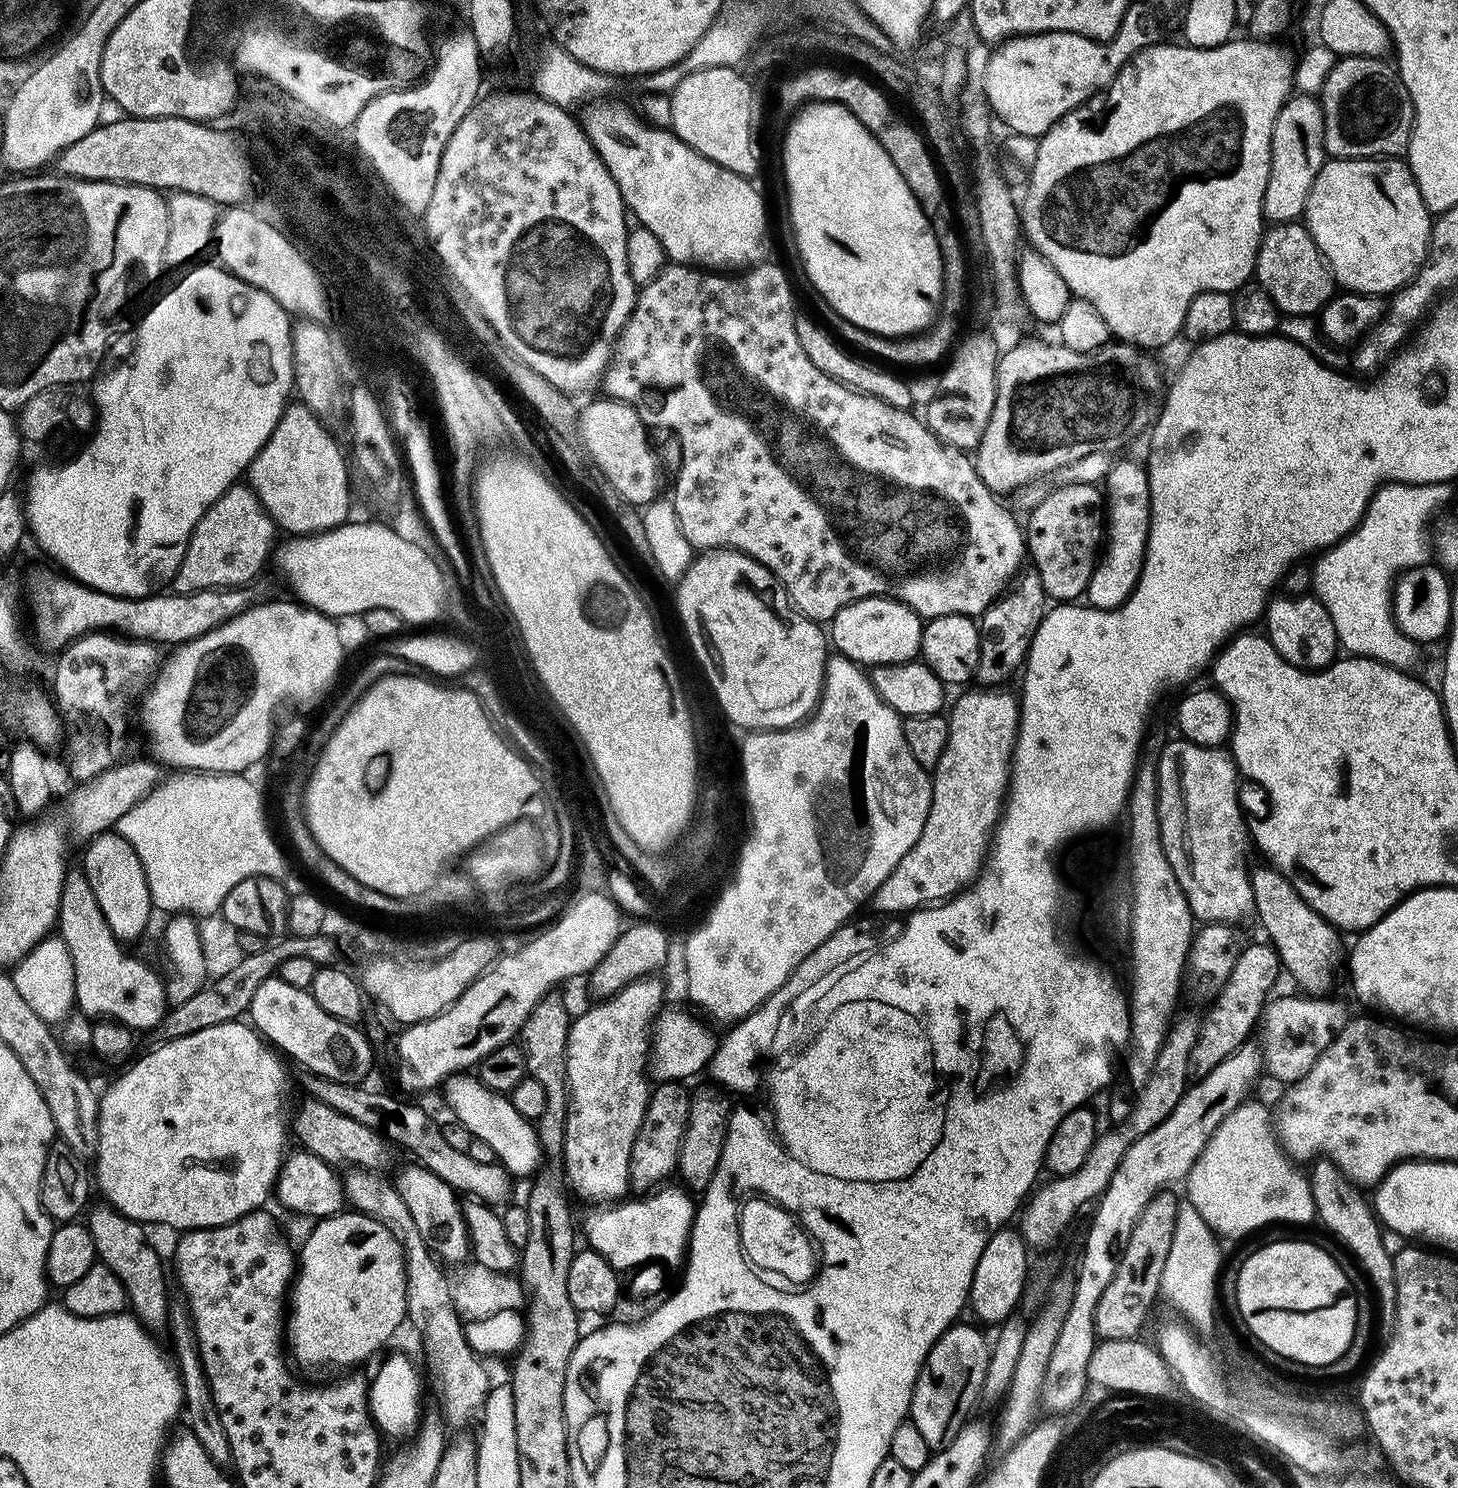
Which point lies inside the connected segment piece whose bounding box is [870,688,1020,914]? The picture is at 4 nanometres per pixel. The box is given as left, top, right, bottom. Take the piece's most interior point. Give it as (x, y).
(970, 780)

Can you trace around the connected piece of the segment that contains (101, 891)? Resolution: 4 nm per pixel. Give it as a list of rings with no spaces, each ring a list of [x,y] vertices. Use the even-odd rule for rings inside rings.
[[[109,830],[92,837],[85,848],[88,849],[84,852],[82,867],[110,930],[121,942],[138,939],[147,930],[148,919],[154,915],[154,909],[146,874],[142,870],[142,862],[138,862],[134,846],[114,830]]]

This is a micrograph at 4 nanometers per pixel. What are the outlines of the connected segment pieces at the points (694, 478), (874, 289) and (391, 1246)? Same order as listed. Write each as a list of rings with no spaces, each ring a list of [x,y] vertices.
[[[761,262],[749,267],[743,274],[717,274],[712,270],[701,270],[696,266],[687,264],[669,263],[658,273],[649,284],[643,285],[637,291],[636,305],[632,308],[632,313],[636,316],[636,360],[620,360],[620,356],[613,353],[612,360],[608,364],[602,377],[602,388],[608,392],[607,395],[613,400],[621,400],[632,405],[632,408],[640,416],[641,422],[649,429],[669,428],[676,435],[676,440],[680,443],[680,473],[676,476],[676,485],[672,488],[670,499],[674,510],[678,514],[679,525],[682,532],[686,534],[686,540],[690,542],[693,550],[708,552],[711,548],[733,548],[739,552],[745,552],[750,558],[757,560],[762,566],[766,566],[774,575],[784,583],[792,604],[803,616],[817,622],[831,622],[850,602],[870,598],[871,596],[890,596],[892,599],[910,606],[921,618],[931,618],[942,614],[962,614],[973,618],[980,618],[984,611],[1003,594],[1009,591],[1010,585],[1017,579],[1022,565],[1026,560],[1026,536],[1022,531],[1022,524],[1015,520],[1002,505],[999,504],[997,497],[978,478],[973,457],[967,451],[955,448],[954,445],[942,443],[942,441],[928,428],[927,424],[918,415],[911,416],[913,413],[906,408],[895,408],[894,406],[882,402],[874,396],[868,396],[865,392],[855,392],[853,388],[848,388],[842,382],[827,376],[814,362],[810,360],[810,354],[806,354],[806,349],[802,346],[802,338],[798,338],[798,326],[796,318],[796,296],[792,293],[792,284],[788,281],[788,276],[776,264]]]
[[[809,102],[795,113],[792,125],[784,136],[784,180],[788,183],[788,212],[792,215],[792,228],[796,231],[796,248],[800,251],[800,260],[812,279],[812,284],[828,299],[828,304],[839,315],[859,328],[875,332],[878,336],[889,338],[911,338],[937,323],[936,311],[940,308],[940,296],[944,291],[944,266],[940,257],[940,247],[932,229],[929,213],[916,200],[916,195],[906,186],[906,178],[898,170],[878,138],[844,104],[831,102]]]
[[[345,1210],[315,1221],[312,1233],[298,1248],[298,1271],[290,1289],[290,1311],[286,1316],[292,1352],[304,1368],[324,1368],[331,1362],[340,1370],[368,1360],[396,1331],[407,1317],[407,1272],[398,1242],[365,1212]]]

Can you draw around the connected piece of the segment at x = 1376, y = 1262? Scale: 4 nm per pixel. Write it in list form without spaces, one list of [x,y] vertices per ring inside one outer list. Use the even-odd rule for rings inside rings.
[[[1323,1158],[1317,1159],[1311,1165],[1310,1183],[1313,1194],[1313,1204],[1316,1207],[1315,1215],[1325,1224],[1338,1239],[1344,1243],[1344,1248],[1360,1263],[1362,1271],[1368,1275],[1372,1283],[1375,1303],[1378,1305],[1378,1318],[1385,1326],[1396,1322],[1396,1283],[1394,1282],[1393,1253],[1388,1253],[1384,1245],[1385,1233],[1377,1220],[1367,1199],[1360,1197],[1361,1189],[1353,1184],[1347,1176],[1340,1173],[1338,1165]],[[1384,1235],[1384,1236],[1383,1236]],[[1380,1303],[1380,1308],[1379,1304]]]

